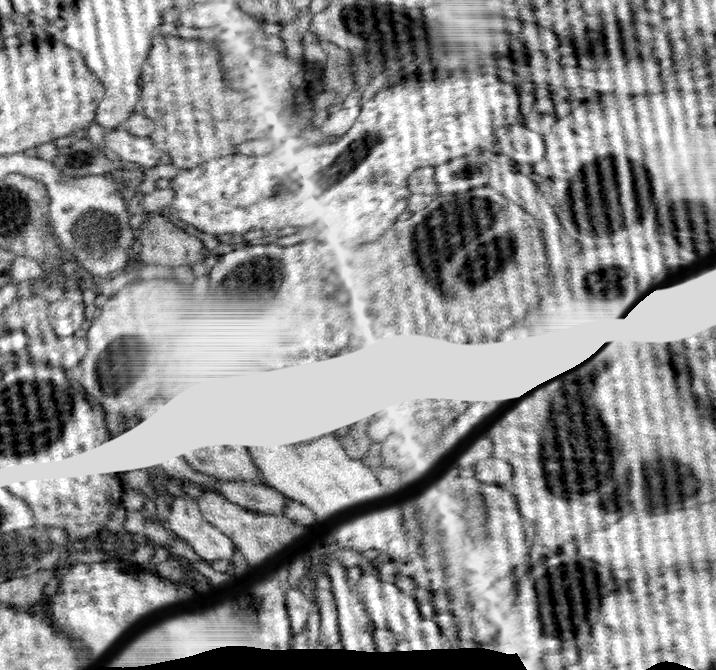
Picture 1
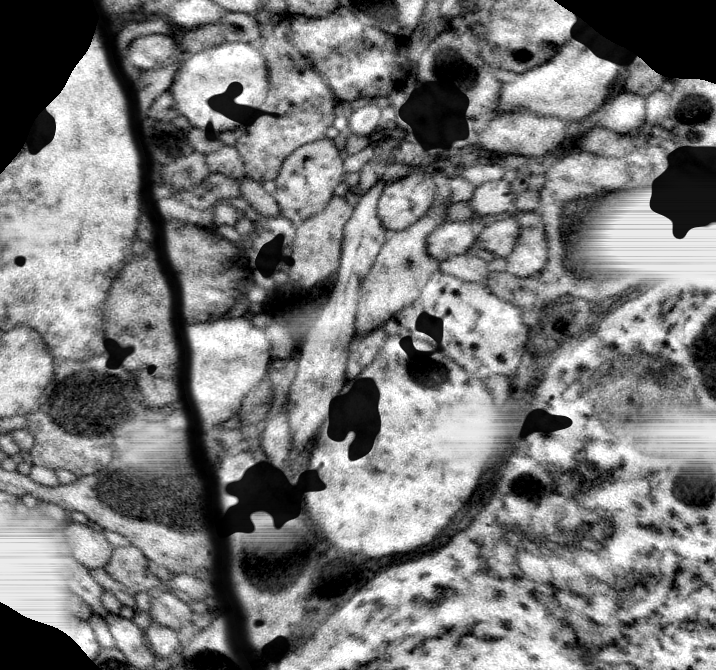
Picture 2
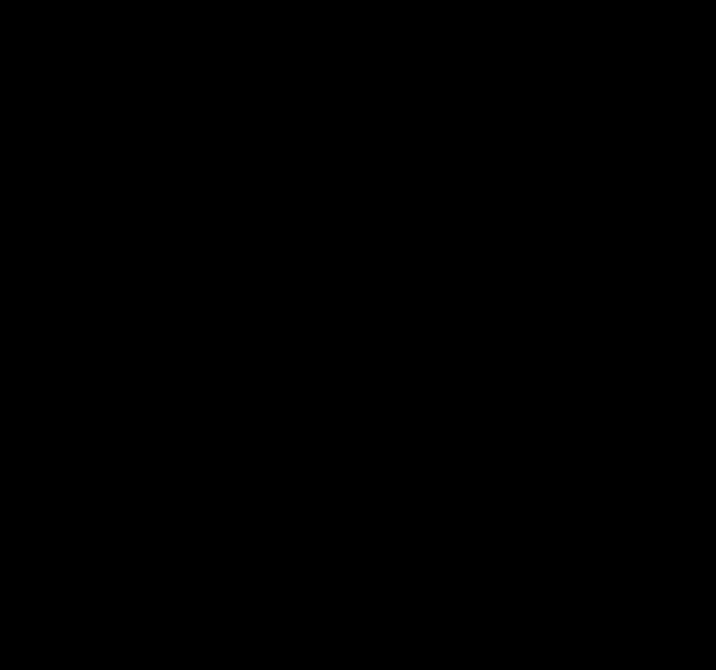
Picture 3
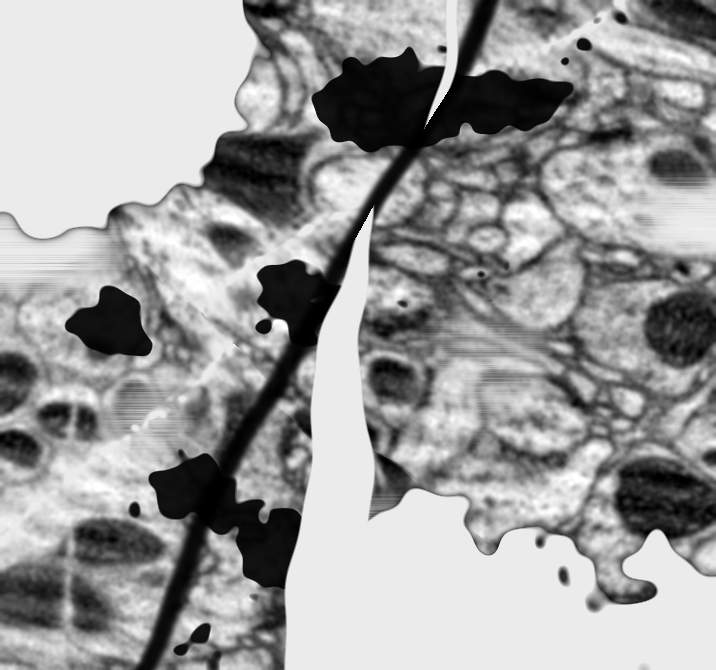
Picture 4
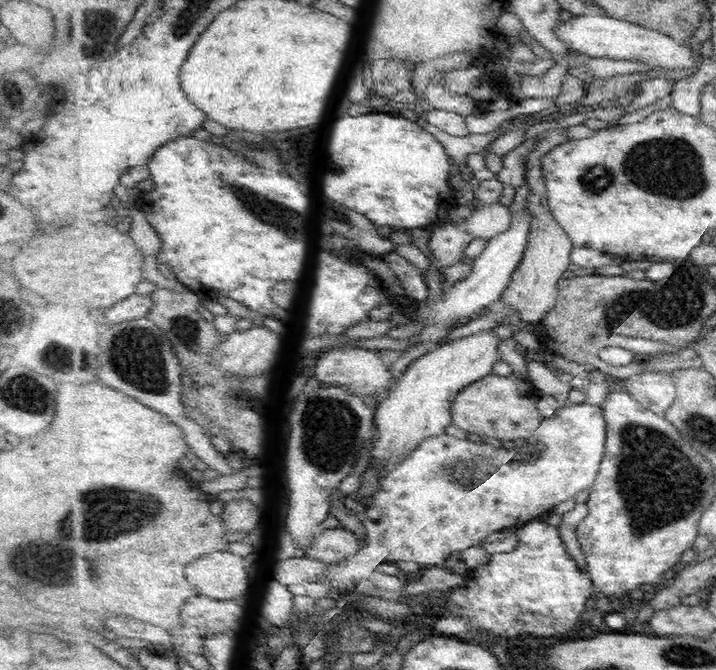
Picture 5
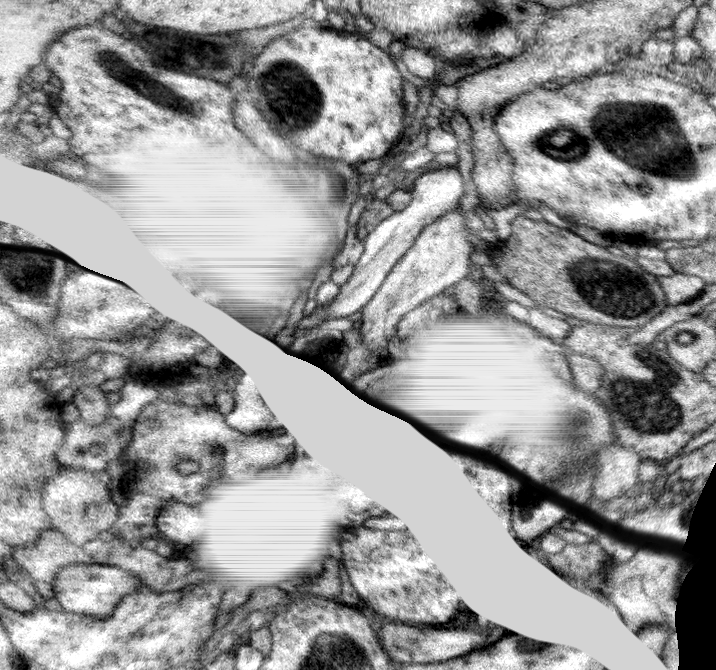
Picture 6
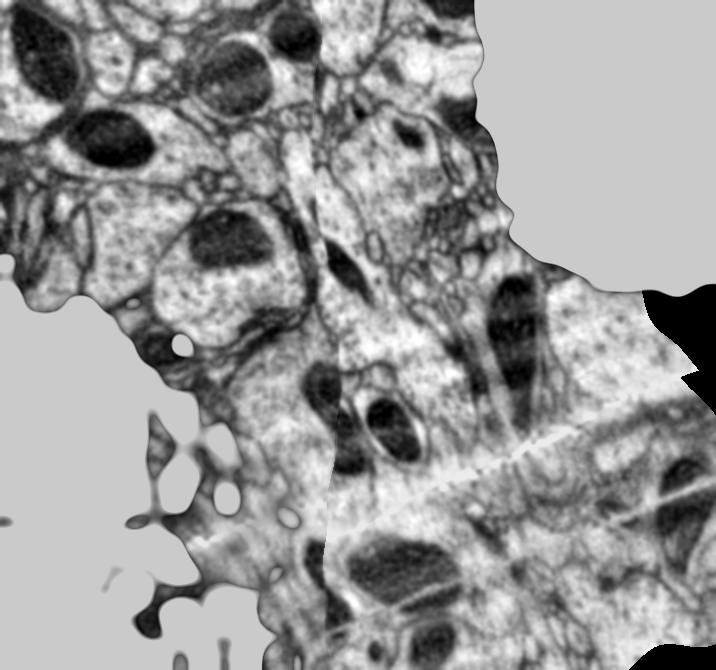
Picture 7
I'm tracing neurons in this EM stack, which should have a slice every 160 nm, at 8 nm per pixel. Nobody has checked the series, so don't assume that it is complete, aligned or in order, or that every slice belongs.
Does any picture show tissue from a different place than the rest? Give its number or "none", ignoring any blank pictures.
2

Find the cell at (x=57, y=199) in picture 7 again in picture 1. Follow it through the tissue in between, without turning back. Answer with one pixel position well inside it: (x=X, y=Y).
(x=186, y=523)

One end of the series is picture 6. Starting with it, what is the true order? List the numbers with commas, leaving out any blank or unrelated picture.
6, 5, 4, 1, 7

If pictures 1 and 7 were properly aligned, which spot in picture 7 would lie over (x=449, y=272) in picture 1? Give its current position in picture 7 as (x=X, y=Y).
(x=292, y=404)

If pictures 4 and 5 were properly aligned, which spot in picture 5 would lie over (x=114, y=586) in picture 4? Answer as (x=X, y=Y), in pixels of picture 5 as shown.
(x=122, y=550)

